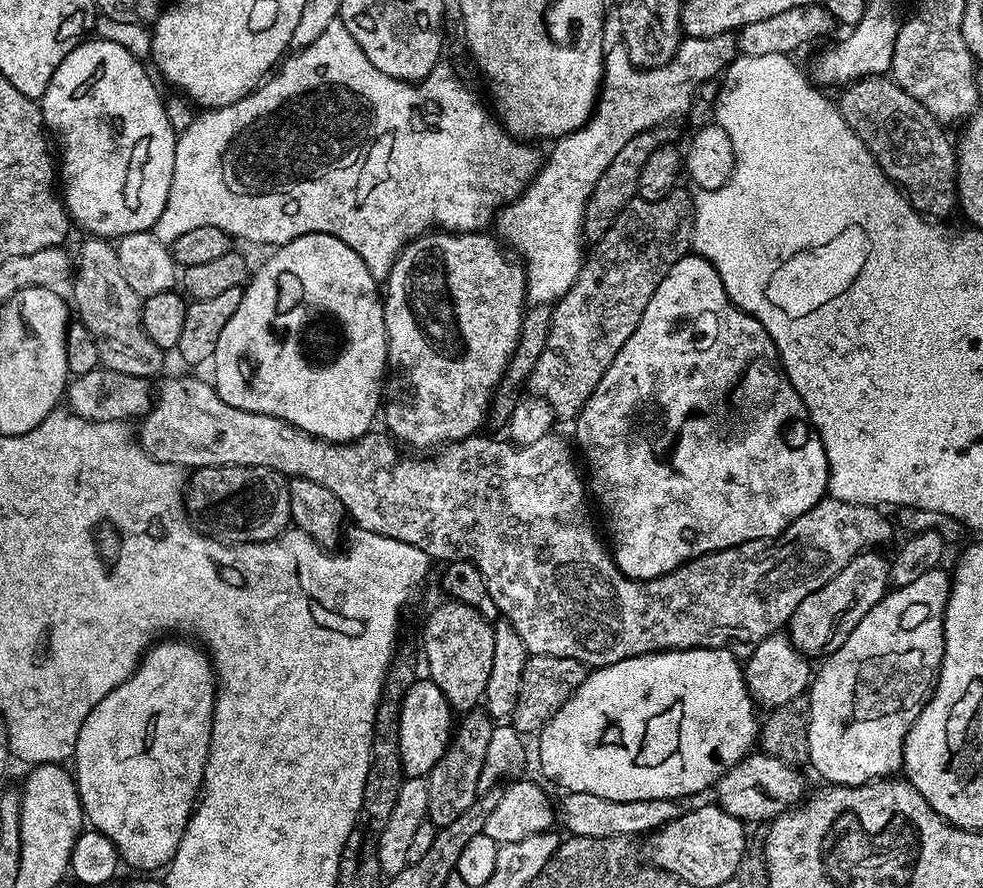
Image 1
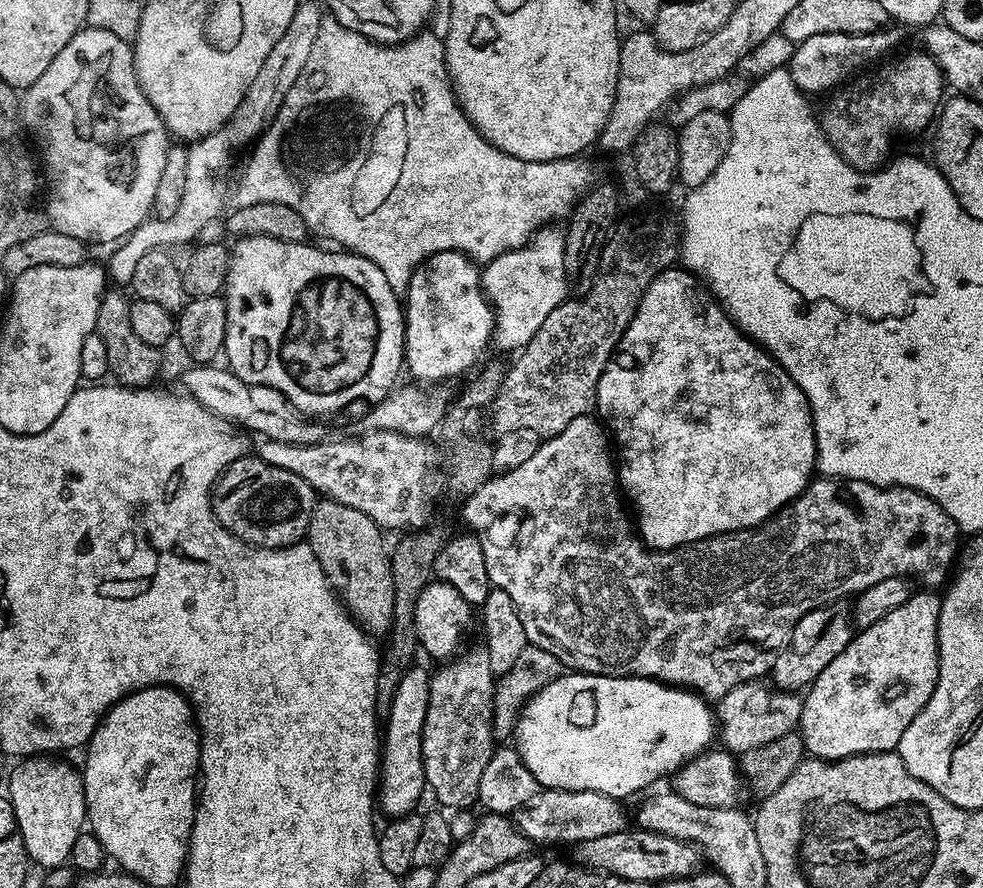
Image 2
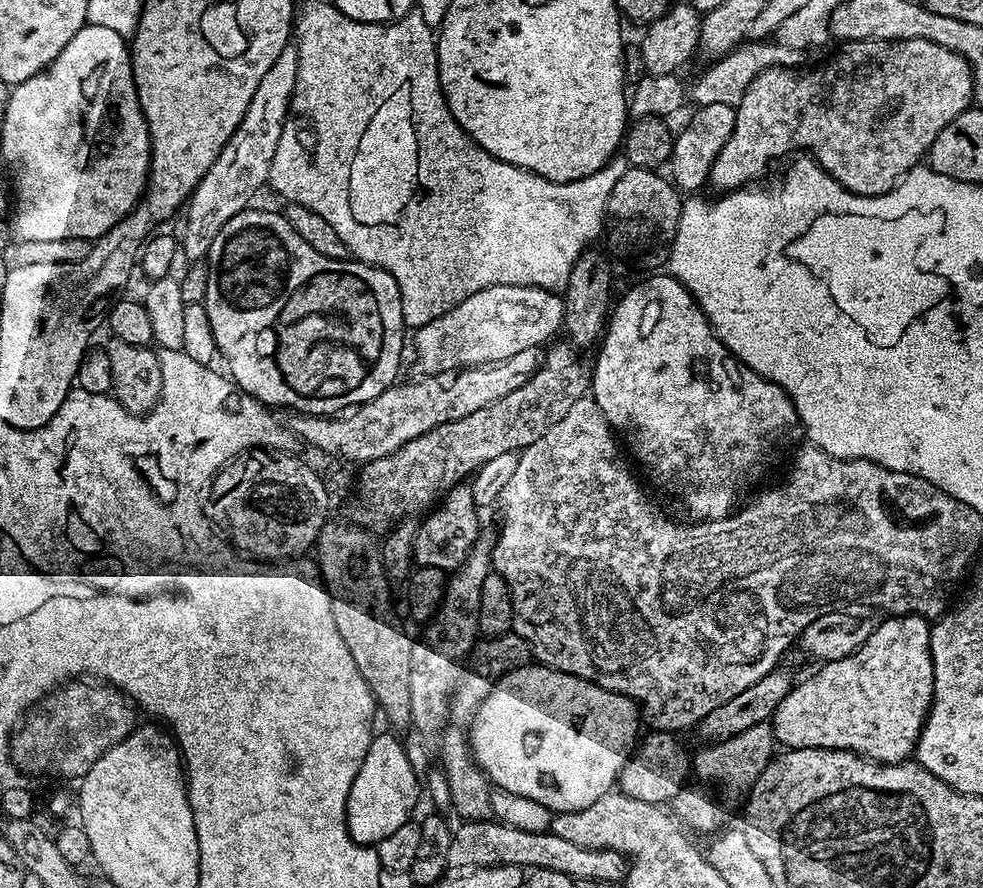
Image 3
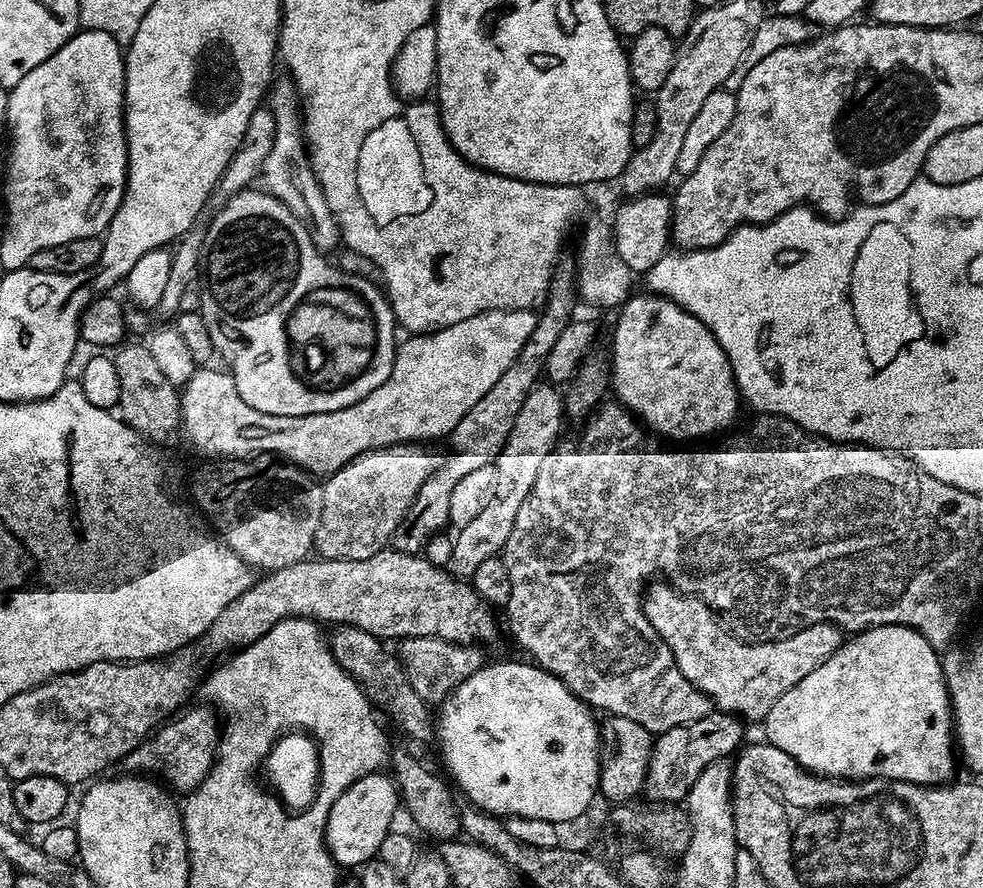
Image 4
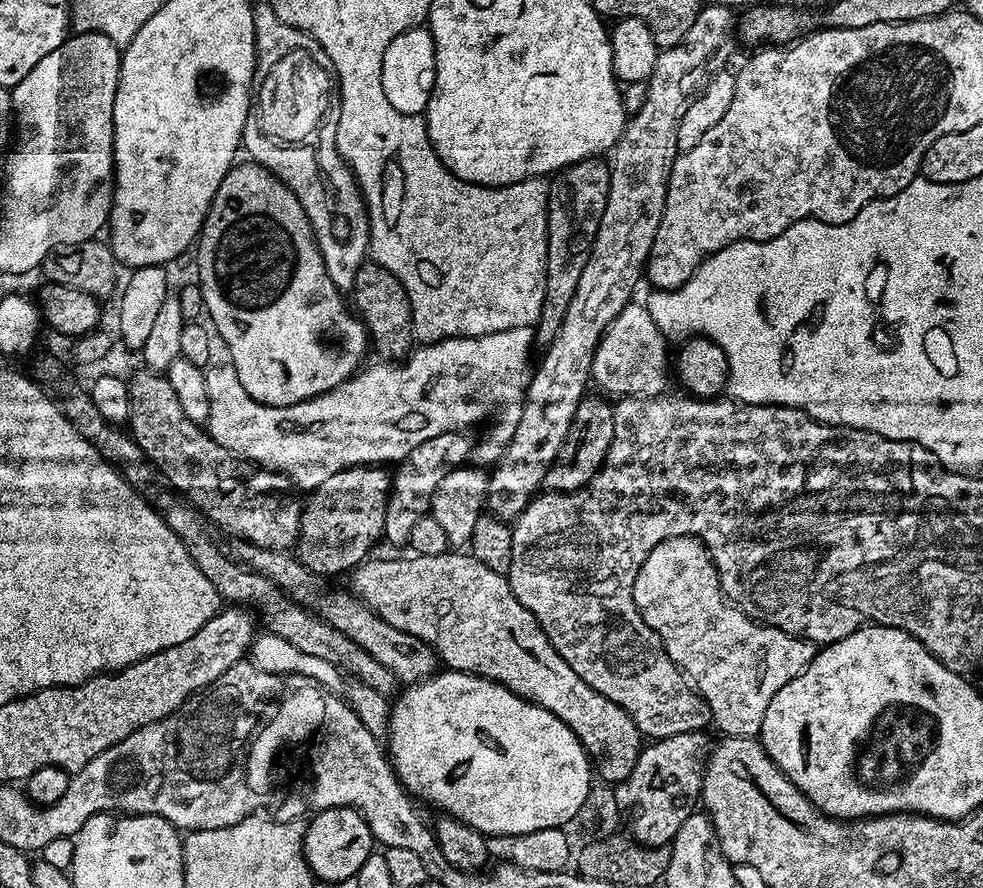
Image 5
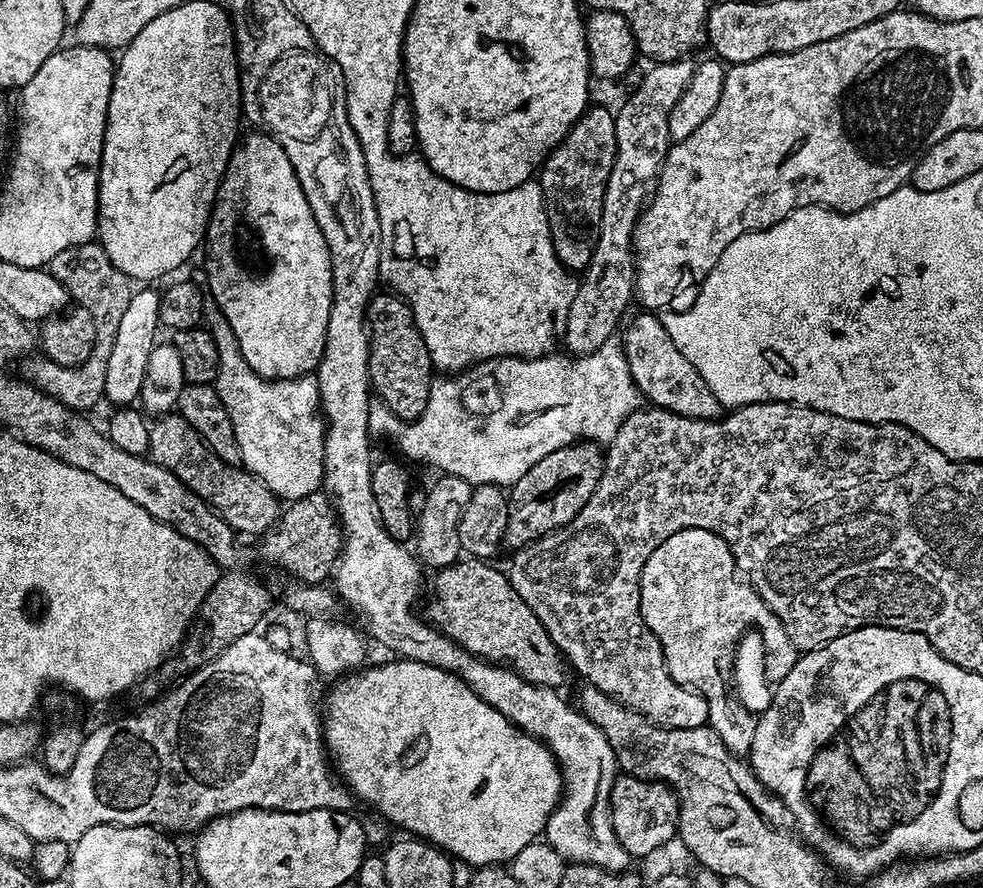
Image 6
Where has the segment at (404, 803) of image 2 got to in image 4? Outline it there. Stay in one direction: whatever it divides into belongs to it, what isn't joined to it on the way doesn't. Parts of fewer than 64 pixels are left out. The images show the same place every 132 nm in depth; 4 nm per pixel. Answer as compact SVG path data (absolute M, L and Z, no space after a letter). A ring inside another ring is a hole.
M383 771L371 772L369 776L354 781L341 794L338 802L330 806L330 814L326 818L324 844L328 847L332 861L341 869L356 870L367 860L377 859L382 838L386 838L393 831L392 819L396 816L396 808L398 812L401 804L402 797L395 779Z

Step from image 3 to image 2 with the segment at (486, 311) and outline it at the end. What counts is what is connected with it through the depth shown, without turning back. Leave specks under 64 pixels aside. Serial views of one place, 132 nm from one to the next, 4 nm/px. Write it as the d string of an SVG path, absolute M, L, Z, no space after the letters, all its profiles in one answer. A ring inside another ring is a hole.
M545 226L533 235L532 239L523 248L515 248L498 258L485 263L482 268L482 283L484 286L484 296L492 305L493 312L496 313L496 326L494 329L494 344L497 344L504 352L515 353L517 350L525 348L542 330L542 322L546 322L558 306L569 299L570 281L568 272L564 268L564 232L556 229L556 226Z

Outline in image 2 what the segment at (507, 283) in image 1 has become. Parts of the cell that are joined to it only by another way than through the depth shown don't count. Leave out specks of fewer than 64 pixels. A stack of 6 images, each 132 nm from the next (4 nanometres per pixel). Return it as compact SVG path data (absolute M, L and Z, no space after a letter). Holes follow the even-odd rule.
M439 252L424 261L408 283L408 291L403 297L402 307L406 372L416 379L413 381L421 385L436 386L444 382L440 380L452 380L455 376L462 375L467 368L475 369L478 361L485 355L484 347L493 339L496 313L484 296L481 269L461 252Z

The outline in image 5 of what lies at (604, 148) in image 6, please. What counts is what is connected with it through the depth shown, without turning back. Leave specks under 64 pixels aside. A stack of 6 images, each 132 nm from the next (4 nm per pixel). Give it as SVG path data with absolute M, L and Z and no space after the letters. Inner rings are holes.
M593 158L571 164L555 173L548 184L548 249L546 250L546 286L542 298L540 321L534 325L537 345L547 346L558 334L566 318L566 309L578 290L582 270L590 262L594 238L602 222L602 210L606 210L606 198L610 194L610 170L603 159Z

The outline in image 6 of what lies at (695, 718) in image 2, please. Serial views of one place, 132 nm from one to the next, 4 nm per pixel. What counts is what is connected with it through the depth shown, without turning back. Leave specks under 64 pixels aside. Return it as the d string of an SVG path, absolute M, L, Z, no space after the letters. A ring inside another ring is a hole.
M392 658L389 664L376 664L373 668L365 667L355 674L337 679L333 684L336 685L328 696L328 709L325 707L322 712L324 742L335 771L348 785L348 791L357 801L365 800L370 807L377 808L390 823L405 828L408 831L405 833L426 840L457 861L465 860L476 868L507 865L516 857L518 850L522 850L528 844L537 843L538 837L545 831L547 820L562 799L564 778L560 774L560 766L556 763L552 751L541 740L536 740L510 723L502 713L494 710L494 706L482 702L461 676L417 660Z

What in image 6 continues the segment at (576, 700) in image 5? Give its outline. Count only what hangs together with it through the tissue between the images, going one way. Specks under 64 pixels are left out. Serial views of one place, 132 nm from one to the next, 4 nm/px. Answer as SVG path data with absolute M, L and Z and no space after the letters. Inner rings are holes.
M464 558L448 568L439 569L435 573L436 585L432 588L432 601L428 604L428 616L433 628L449 636L458 646L462 646L471 654L482 660L501 666L507 666L532 684L541 684L544 688L563 689L565 657L560 655L558 646L550 638L550 634L538 622L534 610L522 602L518 590L508 581L507 575L491 563L475 558Z

